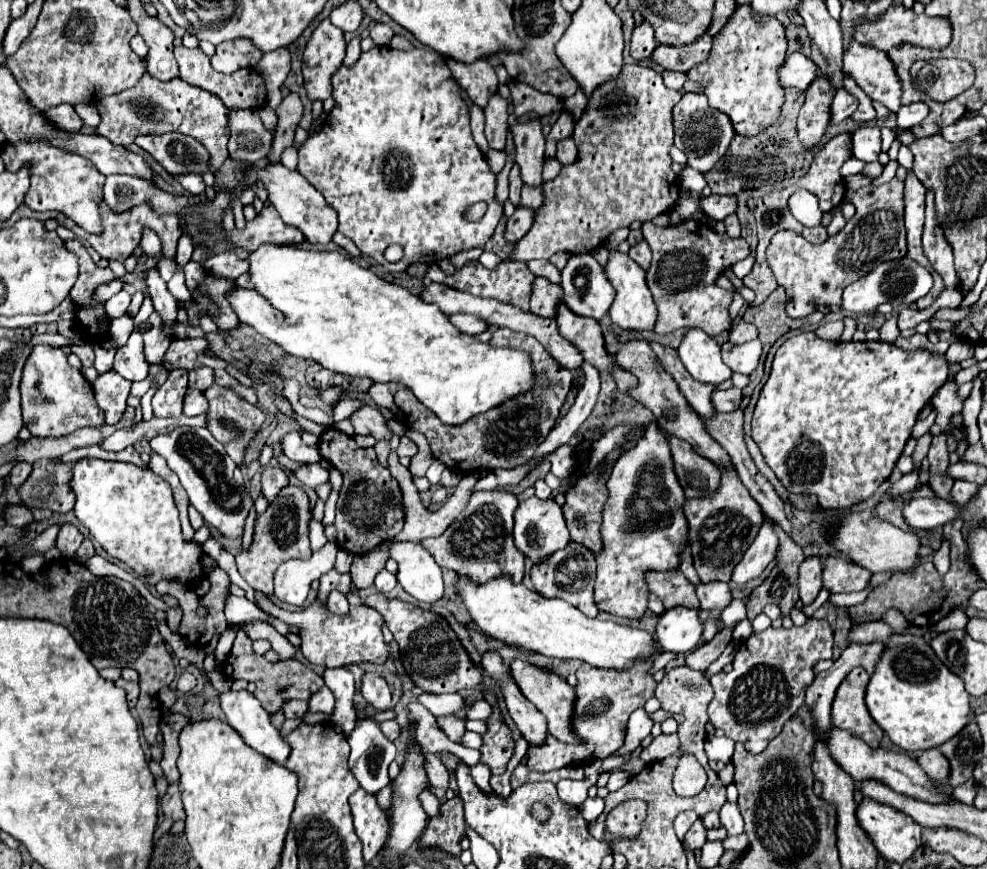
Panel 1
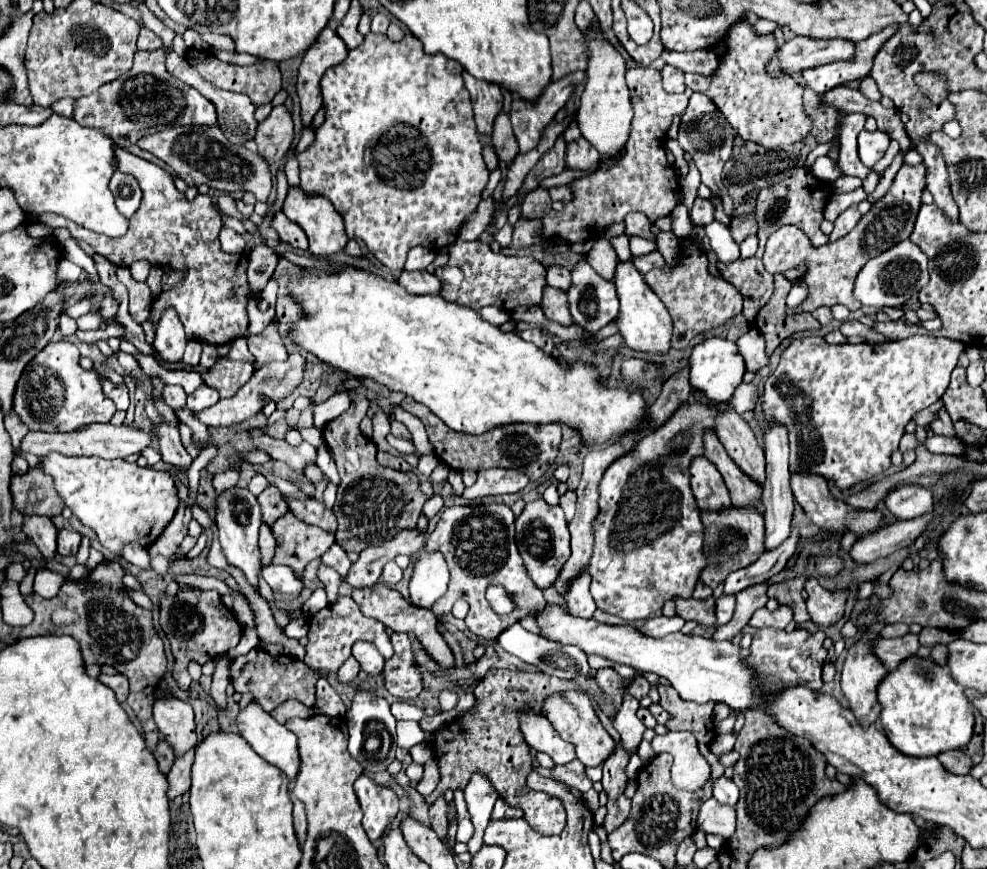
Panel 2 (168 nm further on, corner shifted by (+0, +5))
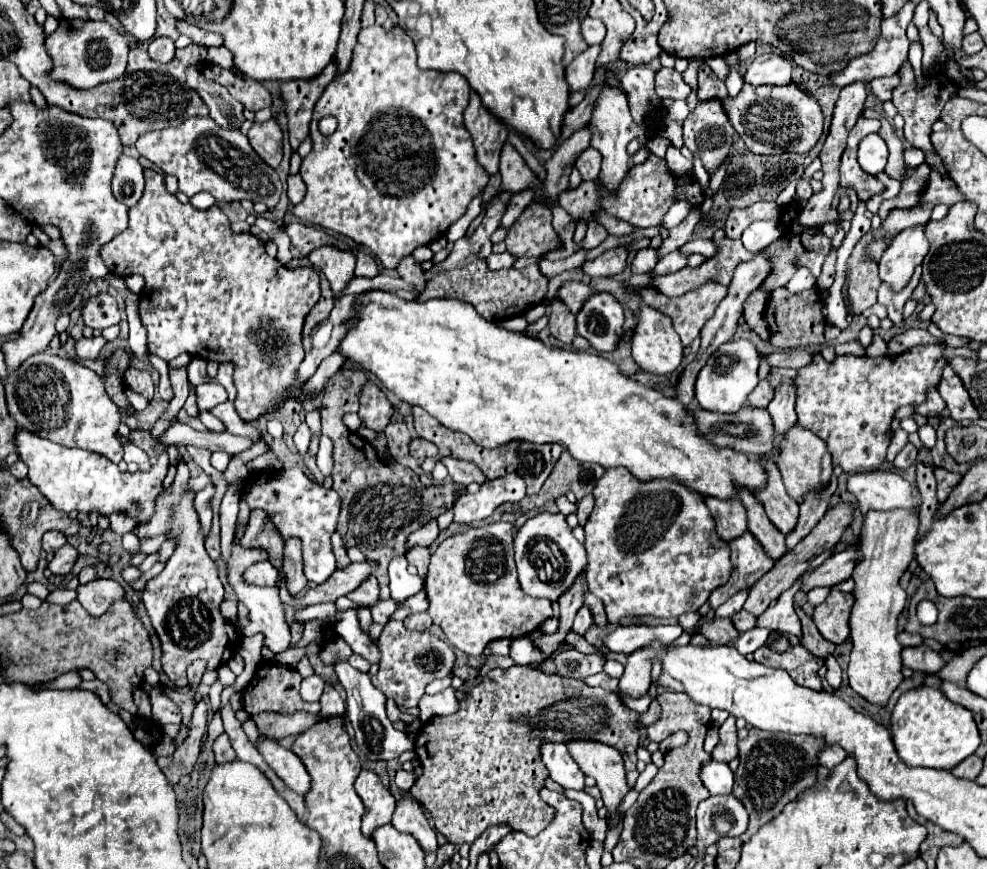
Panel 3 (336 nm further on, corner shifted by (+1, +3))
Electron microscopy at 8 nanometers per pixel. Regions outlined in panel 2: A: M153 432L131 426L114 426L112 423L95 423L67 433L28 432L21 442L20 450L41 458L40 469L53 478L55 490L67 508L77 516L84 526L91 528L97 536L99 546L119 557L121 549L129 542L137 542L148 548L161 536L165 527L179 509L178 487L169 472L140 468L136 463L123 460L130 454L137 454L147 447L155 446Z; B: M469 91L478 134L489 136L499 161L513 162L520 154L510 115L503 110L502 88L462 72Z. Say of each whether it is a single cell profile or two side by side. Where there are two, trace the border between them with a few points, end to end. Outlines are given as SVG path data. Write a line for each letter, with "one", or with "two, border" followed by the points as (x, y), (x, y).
A: two, border (40, 457), (57, 451), (69, 455), (97, 455), (99, 457), (118, 457), (122, 459)
B: two, border (503, 111), (495, 118), (492, 134), (489, 136)

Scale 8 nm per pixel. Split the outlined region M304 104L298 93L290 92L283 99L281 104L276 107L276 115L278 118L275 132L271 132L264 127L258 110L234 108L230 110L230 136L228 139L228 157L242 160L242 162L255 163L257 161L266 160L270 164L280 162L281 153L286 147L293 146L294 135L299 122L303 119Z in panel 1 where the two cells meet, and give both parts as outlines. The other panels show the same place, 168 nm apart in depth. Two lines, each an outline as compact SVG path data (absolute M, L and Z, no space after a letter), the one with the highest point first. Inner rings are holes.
M290 92L276 107L278 122L273 133L273 150L267 157L270 164L280 162L281 153L286 147L293 146L294 135L300 126L299 122L303 119L303 114L304 104L298 93Z
M230 110L228 157L255 163L266 160L273 150L273 134L264 127L258 110Z

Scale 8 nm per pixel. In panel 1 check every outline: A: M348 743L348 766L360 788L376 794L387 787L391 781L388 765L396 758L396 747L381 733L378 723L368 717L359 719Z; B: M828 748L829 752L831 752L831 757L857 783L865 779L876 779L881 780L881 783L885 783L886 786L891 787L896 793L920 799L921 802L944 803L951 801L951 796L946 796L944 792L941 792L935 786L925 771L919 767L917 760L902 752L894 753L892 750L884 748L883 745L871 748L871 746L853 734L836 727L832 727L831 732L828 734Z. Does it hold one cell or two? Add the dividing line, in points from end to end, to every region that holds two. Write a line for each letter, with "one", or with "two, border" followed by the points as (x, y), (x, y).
A: one
B: one

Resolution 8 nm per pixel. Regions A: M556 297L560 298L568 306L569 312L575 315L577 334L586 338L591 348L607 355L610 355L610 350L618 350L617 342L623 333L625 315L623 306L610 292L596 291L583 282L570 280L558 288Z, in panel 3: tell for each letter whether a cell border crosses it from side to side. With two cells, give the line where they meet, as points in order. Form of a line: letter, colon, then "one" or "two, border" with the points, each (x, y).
A: two, border (597, 291), (593, 292), (574, 314)

